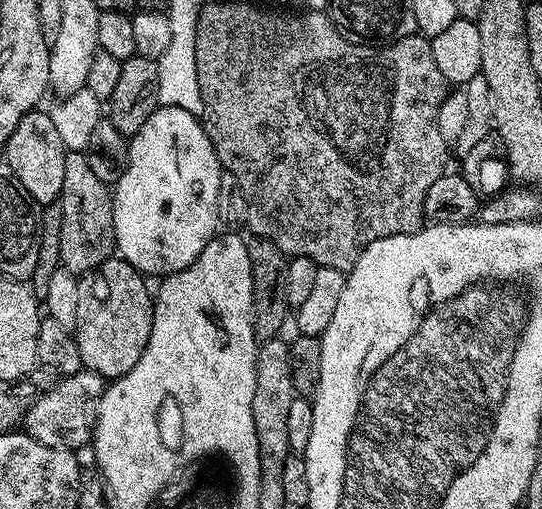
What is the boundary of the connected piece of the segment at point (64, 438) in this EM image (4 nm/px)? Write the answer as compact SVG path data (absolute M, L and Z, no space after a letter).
M80 369L76 374L63 375L49 388L45 394L37 393L32 399L32 406L26 412L22 423L23 433L29 434L34 440L38 440L47 446L53 446L59 450L79 451L79 446L87 447L92 440L92 431L96 424L96 403L104 394L106 379L101 374L95 374L93 370Z

